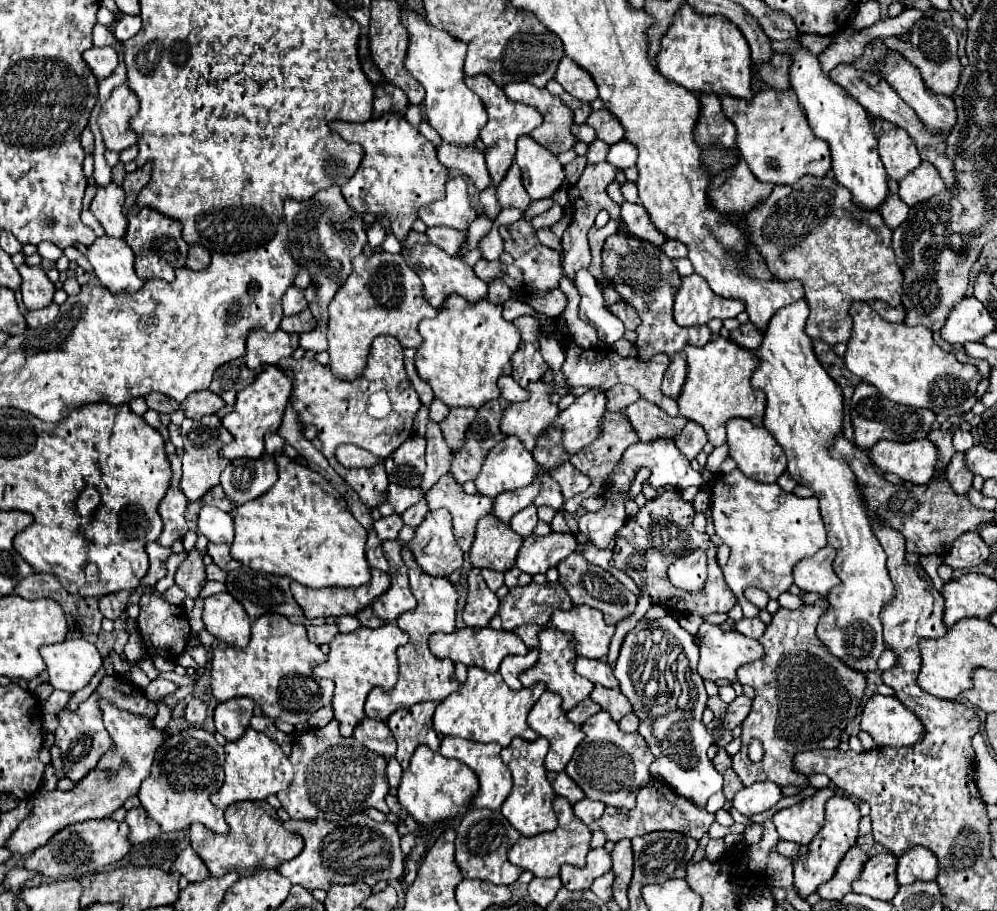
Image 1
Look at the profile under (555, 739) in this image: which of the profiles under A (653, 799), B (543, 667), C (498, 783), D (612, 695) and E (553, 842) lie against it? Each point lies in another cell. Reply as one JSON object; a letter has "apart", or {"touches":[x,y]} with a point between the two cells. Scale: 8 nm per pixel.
{"A":"apart","B":{"touches":[560,698]},"C":"apart","D":"apart","E":"apart"}

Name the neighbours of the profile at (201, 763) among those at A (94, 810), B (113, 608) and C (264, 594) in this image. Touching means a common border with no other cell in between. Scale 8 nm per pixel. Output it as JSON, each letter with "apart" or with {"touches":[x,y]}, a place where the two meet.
{"A":{"touches":[152,765]},"B":"apart","C":"apart"}

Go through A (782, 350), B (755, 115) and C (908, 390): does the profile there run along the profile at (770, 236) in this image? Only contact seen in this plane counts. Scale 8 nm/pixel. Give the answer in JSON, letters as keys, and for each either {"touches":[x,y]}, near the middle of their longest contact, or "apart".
{"A":{"touches":[806,320]},"B":{"touches":[800,177]},"C":{"touches":[851,316]}}

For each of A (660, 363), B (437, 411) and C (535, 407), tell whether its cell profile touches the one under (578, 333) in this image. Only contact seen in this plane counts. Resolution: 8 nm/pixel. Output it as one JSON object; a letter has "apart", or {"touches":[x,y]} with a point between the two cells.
{"A":{"touches":[576,345]},"B":"apart","C":"apart"}

